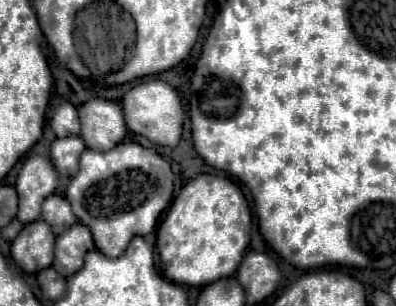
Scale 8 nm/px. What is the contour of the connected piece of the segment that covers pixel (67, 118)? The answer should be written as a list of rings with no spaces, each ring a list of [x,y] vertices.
[[[71,102],[57,106],[57,110],[51,118],[51,128],[59,138],[79,134],[79,118],[77,118],[77,110]]]

